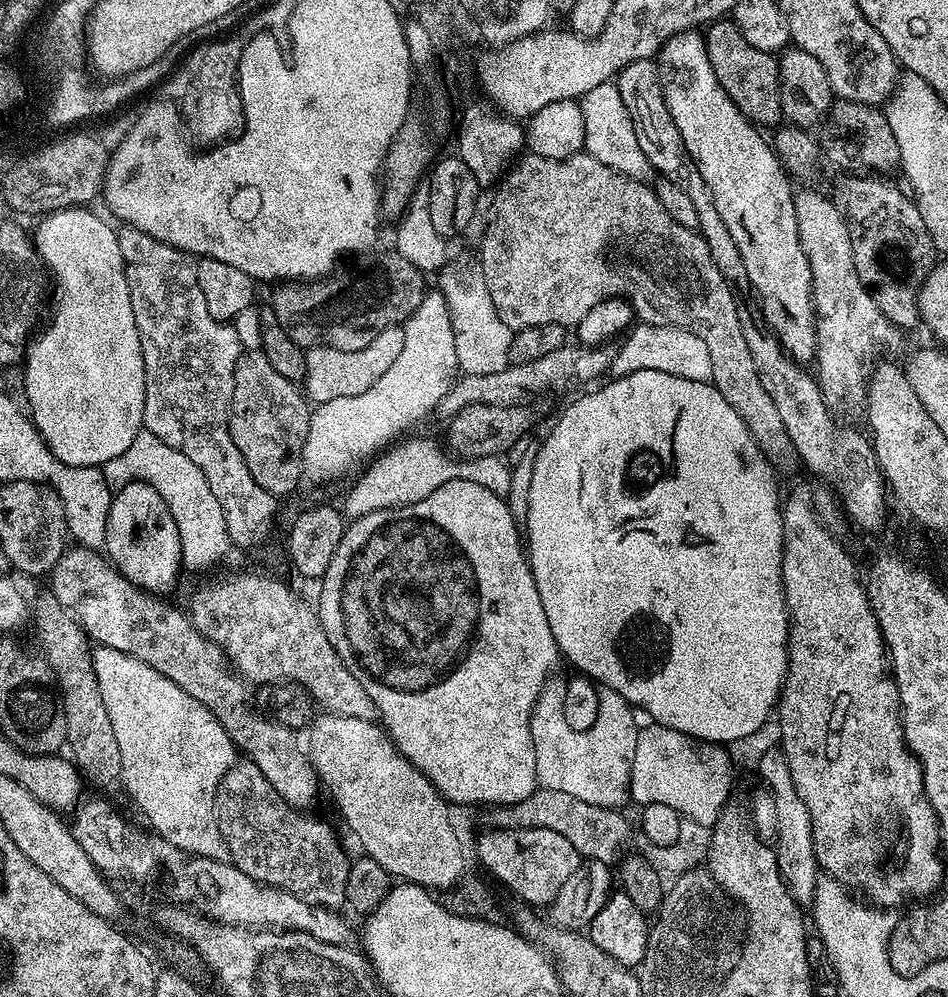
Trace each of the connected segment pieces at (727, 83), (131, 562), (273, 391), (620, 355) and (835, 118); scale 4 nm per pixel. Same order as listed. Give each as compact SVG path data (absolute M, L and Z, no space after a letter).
M721 18L709 23L706 28L706 39L710 64L714 66L720 85L744 111L745 116L757 126L779 125L785 119L780 93L779 59L771 52L758 50L758 46L750 46L750 42L732 18Z
M134 480L115 489L108 506L103 551L130 583L146 592L168 594L164 592L175 586L182 573L180 535L174 514L170 514L166 502L154 486L146 481Z
M259 350L245 351L234 370L232 407L228 409L228 432L242 454L254 482L271 496L283 498L300 484L304 471L304 447L310 430L310 404L305 393L292 384Z
M640 322L623 337L623 340L624 345L619 345L610 369L613 377L634 374L638 370L662 370L678 378L706 381L713 379L710 350L706 342L702 342L699 332L694 332L690 328Z
M837 99L832 105L831 112L826 117L828 133L822 136L822 152L829 156L840 168L845 168L848 174L888 174L891 168L900 168L900 151L898 138L894 138L894 130L890 130L887 111L875 104L863 104L853 100Z

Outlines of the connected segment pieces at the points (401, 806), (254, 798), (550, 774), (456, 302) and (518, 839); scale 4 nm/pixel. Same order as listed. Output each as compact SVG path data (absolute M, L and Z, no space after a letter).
M324 714L324 717L317 719L311 725L312 732L312 748L310 744L310 759L312 765L316 767L316 772L320 776L320 783L336 799L336 804L340 807L340 812L344 815L344 820L348 823L348 828L354 835L360 839L363 851L370 858L374 858L374 862L378 862L378 866L382 866L387 870L393 878L399 878L401 881L409 884L420 884L429 890L437 890L436 888L451 889L457 880L465 875L464 869L464 848L460 845L460 836L456 833L456 828L452 825L452 816L448 813L450 809L449 801L445 800L439 792L436 791L434 785L428 781L428 777L424 773L419 772L417 768L405 758L396 748L392 737L379 723L363 720L362 718L350 718L349 716L337 716L335 714Z
M237 759L230 770L222 778L216 791L216 821L222 834L228 856L234 861L236 868L242 874L250 874L260 884L269 884L275 888L286 890L314 906L339 909L345 903L346 878L350 856L344 853L338 837L332 833L326 824L311 820L308 814L289 806L280 797L278 790L270 786L266 774L258 768L253 760Z
M555 682L544 685L536 705L532 707L532 720L530 721L530 734L534 742L534 754L536 755L536 779L539 787L550 790L562 790L562 794L574 794L574 798L582 798L582 802L590 802L594 806L603 808L621 807L620 803L629 799L628 783L630 782L630 770L634 762L634 746L638 746L638 734L640 728L636 724L637 713L622 694L610 690L610 686L599 685L598 694L598 718L591 721L585 732L579 732L568 725L564 717L564 688Z
M475 252L456 253L436 273L437 291L446 298L454 326L457 367L464 374L493 374L510 364L509 350L513 329L501 318L486 285L485 271Z
M488 828L476 840L476 856L484 863L483 871L489 877L494 876L506 887L513 888L524 899L521 901L530 906L551 902L566 882L566 878L578 871L582 863L580 852L574 850L574 846L570 846L570 842L562 838L562 834L545 828Z

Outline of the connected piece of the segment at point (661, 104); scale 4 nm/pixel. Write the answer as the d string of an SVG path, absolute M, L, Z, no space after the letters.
M651 59L630 62L618 73L614 82L622 94L622 102L626 102L626 110L630 110L632 115L642 154L646 154L646 158L652 163L653 169L661 177L676 181L682 186L682 190L686 190L686 194L690 194L690 199L694 201L694 207L698 209L700 222L698 231L710 246L710 254L714 258L714 262L722 270L722 274L728 277L729 284L737 289L747 289L749 287L748 275L742 254L734 238L730 236L726 222L722 222L722 214L718 214L718 206L714 206L710 186L706 186L706 178L702 178L694 158L686 150L682 134L666 106L664 85L660 78L657 61Z

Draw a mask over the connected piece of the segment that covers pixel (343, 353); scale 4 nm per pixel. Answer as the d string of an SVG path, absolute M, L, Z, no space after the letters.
M397 326L382 330L370 346L362 346L362 350L338 350L337 348L310 348L305 351L306 374L302 381L303 391L313 405L334 402L334 398L350 398L350 394L362 394L362 390L370 390L390 365L398 359L402 351L403 327Z

